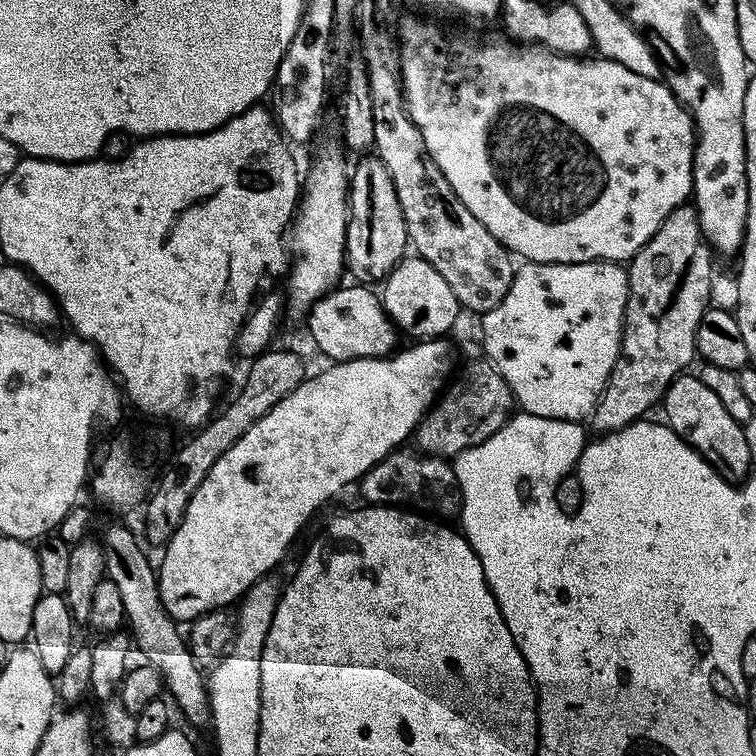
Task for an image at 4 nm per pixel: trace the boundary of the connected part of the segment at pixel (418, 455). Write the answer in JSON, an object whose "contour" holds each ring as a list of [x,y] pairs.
{"contour":[[[397,450],[391,452],[384,460],[379,460],[365,476],[360,477],[358,489],[365,496],[367,503],[372,506],[411,506],[424,514],[431,514],[436,518],[448,518],[444,516],[459,517],[460,507],[464,499],[460,483],[456,477],[456,469],[443,456],[429,456],[427,452],[413,450],[404,452]]]}

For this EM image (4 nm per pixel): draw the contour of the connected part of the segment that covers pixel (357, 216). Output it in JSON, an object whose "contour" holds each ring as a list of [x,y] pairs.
{"contour":[[[376,154],[361,157],[349,183],[349,221],[345,259],[350,272],[368,278],[385,279],[407,253],[409,239],[405,214],[385,162]]]}

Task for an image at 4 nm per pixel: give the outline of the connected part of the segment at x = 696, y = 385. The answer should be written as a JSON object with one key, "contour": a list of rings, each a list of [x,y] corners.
{"contour":[[[681,374],[664,393],[663,419],[698,455],[707,460],[726,480],[740,482],[749,475],[752,464],[752,448],[748,445],[745,425],[738,423],[722,406],[721,400],[696,374]]]}

